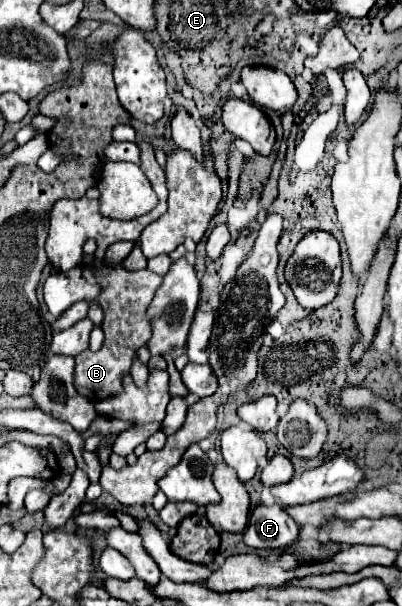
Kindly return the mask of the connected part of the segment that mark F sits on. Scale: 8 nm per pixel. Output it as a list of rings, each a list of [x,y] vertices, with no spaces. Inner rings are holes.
[[[257,506],[245,528],[245,544],[257,550],[281,550],[293,544],[299,536],[299,526],[283,512],[281,506]]]

